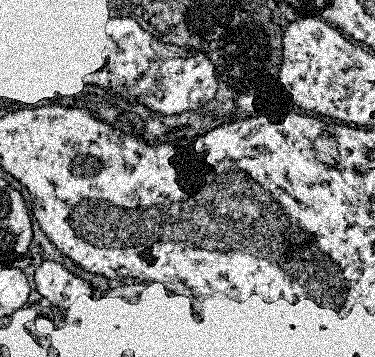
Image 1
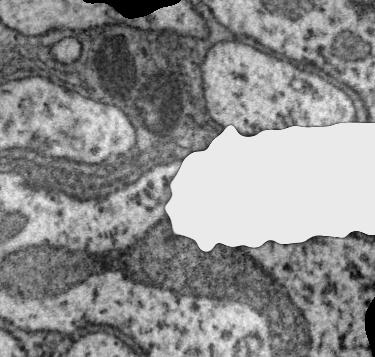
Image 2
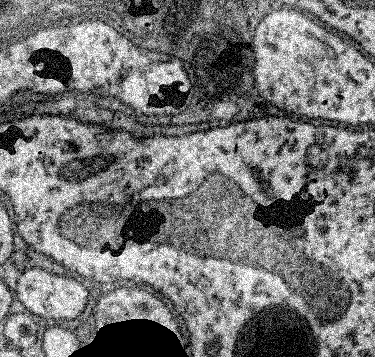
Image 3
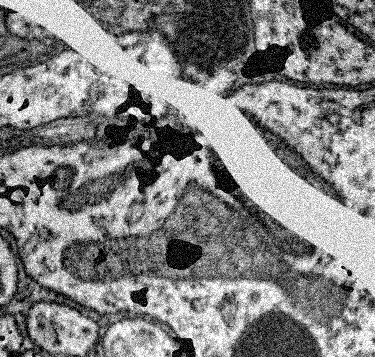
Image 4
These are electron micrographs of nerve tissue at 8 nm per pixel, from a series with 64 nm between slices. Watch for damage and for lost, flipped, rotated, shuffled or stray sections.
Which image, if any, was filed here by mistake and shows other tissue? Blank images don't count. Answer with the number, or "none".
none

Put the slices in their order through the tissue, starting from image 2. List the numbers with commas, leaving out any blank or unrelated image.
2, 1, 3, 4

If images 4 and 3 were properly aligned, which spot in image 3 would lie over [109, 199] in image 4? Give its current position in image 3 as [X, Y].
[131, 168]

